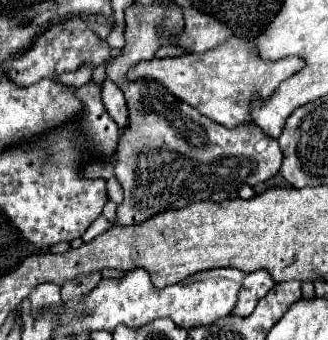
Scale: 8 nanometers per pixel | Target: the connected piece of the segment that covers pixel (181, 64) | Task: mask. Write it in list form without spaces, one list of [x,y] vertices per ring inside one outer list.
[[[233,36],[225,44],[201,54],[185,54],[175,58],[151,58],[151,60],[139,62],[129,70],[127,78],[131,82],[137,78],[151,78],[163,84],[175,98],[187,102],[189,106],[193,106],[213,122],[225,128],[235,128],[237,124],[251,122],[249,100],[253,92],[259,92],[263,96],[273,94],[273,90],[283,80],[299,72],[299,68],[303,68],[303,62],[297,56],[289,56],[275,62],[263,62],[249,50],[245,40],[239,40]]]

